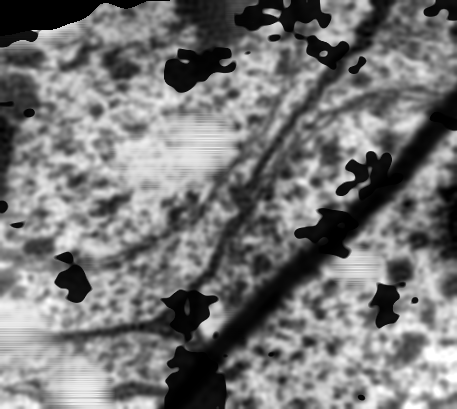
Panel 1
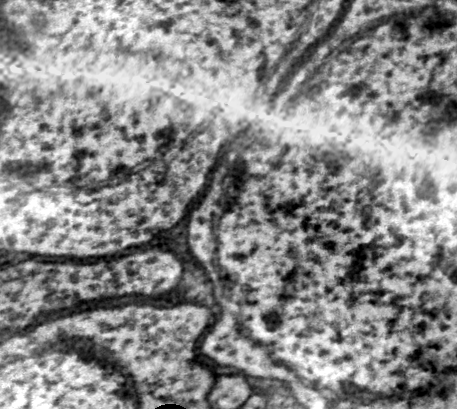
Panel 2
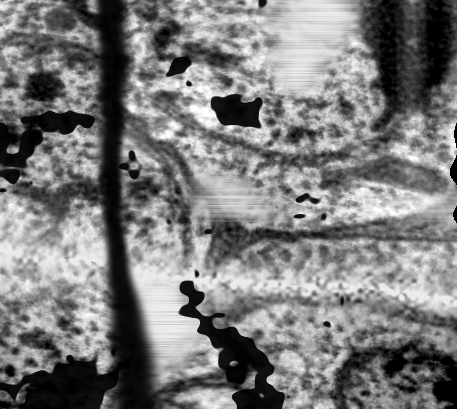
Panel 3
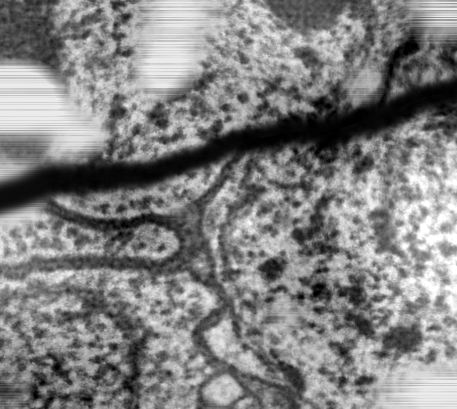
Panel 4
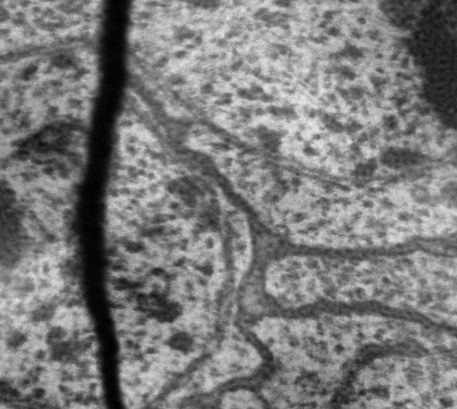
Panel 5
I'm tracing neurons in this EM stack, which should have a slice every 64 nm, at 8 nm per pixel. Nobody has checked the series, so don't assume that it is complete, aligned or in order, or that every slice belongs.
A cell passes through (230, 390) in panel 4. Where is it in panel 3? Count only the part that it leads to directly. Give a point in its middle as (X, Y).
(221, 401)

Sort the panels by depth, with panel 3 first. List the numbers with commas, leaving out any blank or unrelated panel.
3, 1, 5, 2, 4

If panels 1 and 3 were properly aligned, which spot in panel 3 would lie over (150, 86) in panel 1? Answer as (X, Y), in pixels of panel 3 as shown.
(206, 0)

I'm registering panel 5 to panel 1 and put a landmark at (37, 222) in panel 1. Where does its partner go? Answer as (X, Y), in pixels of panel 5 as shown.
(395, 133)

